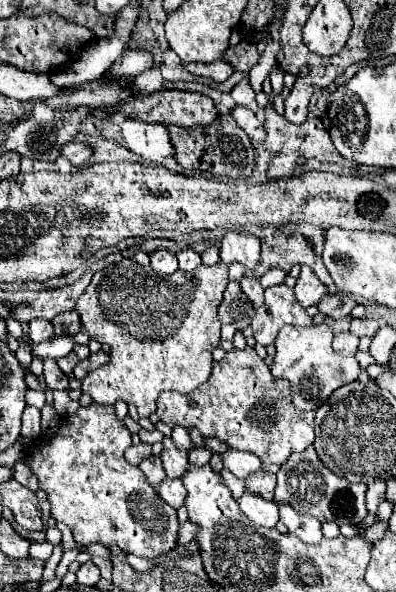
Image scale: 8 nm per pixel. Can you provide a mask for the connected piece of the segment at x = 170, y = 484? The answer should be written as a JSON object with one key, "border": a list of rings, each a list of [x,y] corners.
{"border":[[[164,479],[158,487],[158,495],[174,509],[178,509],[184,503],[184,485],[180,479]]]}

